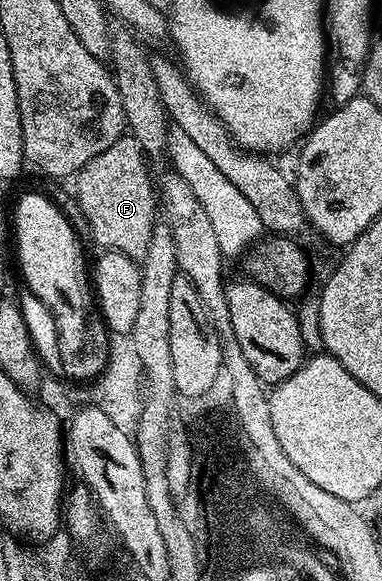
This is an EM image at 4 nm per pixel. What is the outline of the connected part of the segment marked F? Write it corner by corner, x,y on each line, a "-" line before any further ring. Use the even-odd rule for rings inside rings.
122,136
117,142
110,144
106,152
94,156
90,164
83,166
74,178
76,202
88,221
88,230
92,233
93,240
104,250
117,250
137,260
146,256
151,234
158,223
158,194
155,189
152,191
152,178
148,175
148,166
144,161
146,155
139,143
131,136

